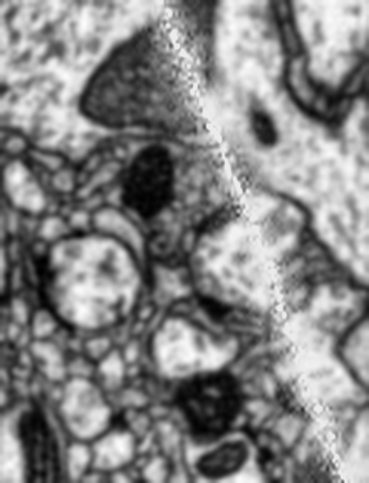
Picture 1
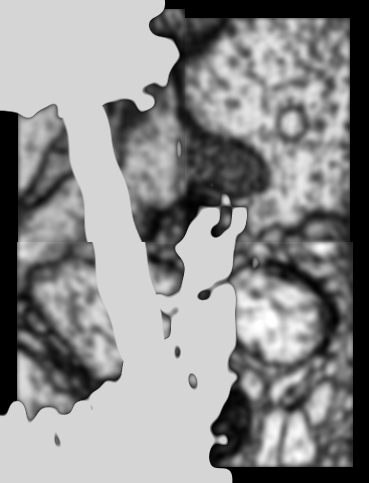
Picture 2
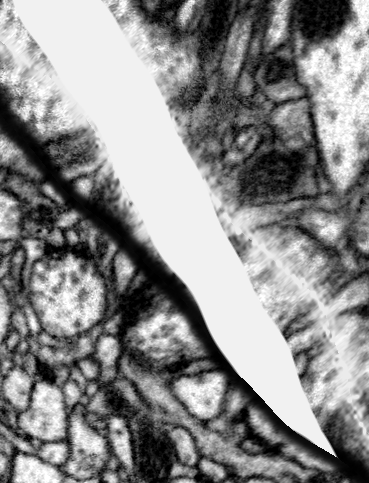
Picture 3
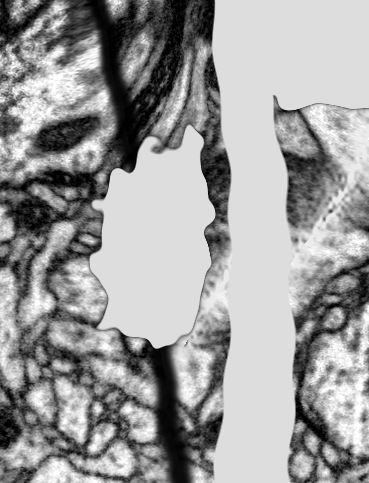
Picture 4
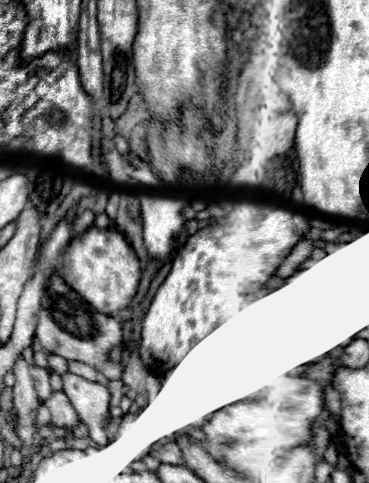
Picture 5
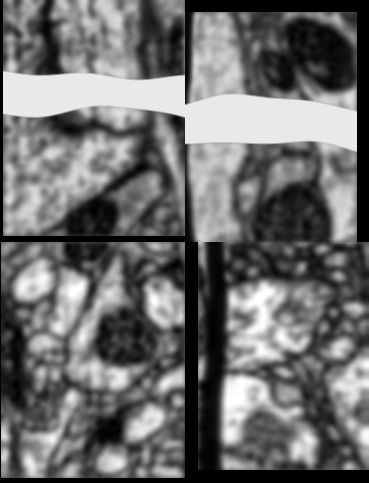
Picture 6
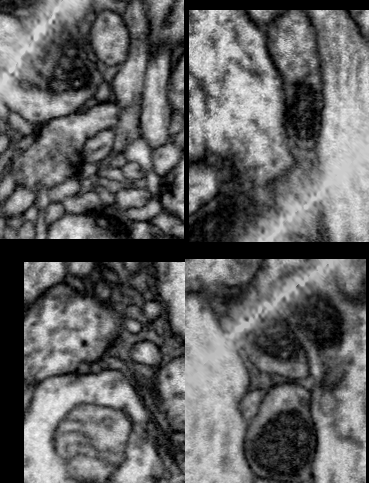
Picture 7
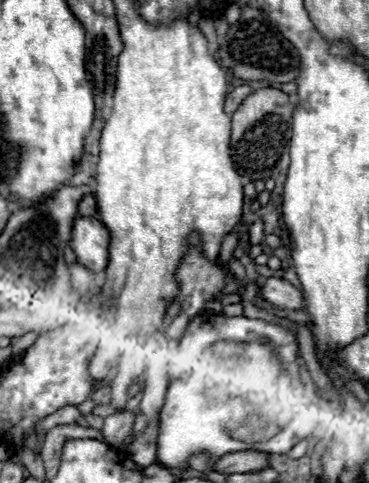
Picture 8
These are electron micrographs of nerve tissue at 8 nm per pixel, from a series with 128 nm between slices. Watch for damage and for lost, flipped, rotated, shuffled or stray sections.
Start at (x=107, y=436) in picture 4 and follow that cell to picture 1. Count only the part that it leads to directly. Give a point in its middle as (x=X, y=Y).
(x=79, y=456)

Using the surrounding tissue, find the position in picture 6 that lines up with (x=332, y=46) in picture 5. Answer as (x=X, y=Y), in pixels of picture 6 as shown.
(x=348, y=58)

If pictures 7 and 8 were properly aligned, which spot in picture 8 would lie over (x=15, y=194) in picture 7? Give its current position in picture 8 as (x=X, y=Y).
(x=16, y=409)

